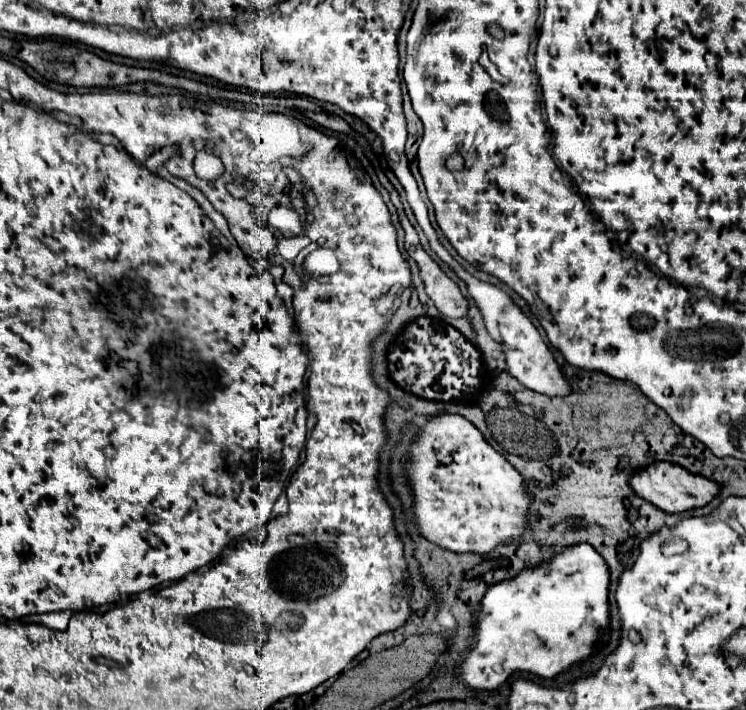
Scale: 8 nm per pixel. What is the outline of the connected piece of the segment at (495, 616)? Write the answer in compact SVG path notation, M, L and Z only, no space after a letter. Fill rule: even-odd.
M587 543L569 547L553 561L537 571L523 571L517 579L501 581L489 587L481 603L481 619L475 627L477 643L463 661L461 679L477 689L495 689L505 683L513 673L533 673L541 679L553 679L555 675L587 661L595 653L599 631L609 627L609 567L605 559ZM503 663L503 671L497 673L497 665Z

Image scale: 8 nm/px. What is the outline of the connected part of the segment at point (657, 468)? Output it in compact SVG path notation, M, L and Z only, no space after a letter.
M675 463L649 465L647 469L643 469L631 477L631 487L639 497L647 499L649 503L653 503L655 507L659 507L665 513L683 513L683 511L689 511L695 507L705 507L721 491L719 483L709 481L701 475L693 475Z

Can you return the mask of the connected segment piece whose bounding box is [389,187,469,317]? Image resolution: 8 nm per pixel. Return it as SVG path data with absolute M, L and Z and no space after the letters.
M391 187L389 193L391 193L393 205L399 209L399 219L401 219L401 225L405 229L405 247L407 247L407 253L417 261L417 265L421 269L421 279L425 283L427 295L431 297L431 301L435 303L435 307L445 317L465 317L467 311L469 311L469 301L461 295L461 289L457 287L457 283L451 281L441 271L441 267L421 247L415 227L409 223L407 215L403 213L403 205L399 201L397 191Z

